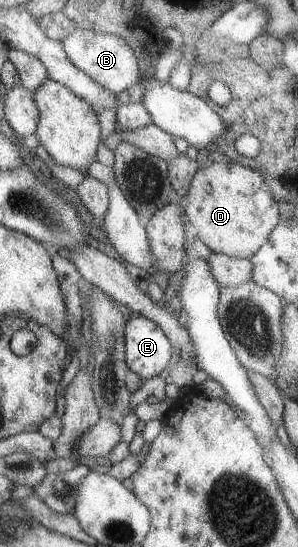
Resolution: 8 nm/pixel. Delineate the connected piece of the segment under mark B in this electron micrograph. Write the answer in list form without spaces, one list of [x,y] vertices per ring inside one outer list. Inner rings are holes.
[[[78,28],[70,33],[64,41],[64,49],[68,59],[81,69],[88,77],[92,77],[103,89],[118,94],[128,89],[140,79],[140,64],[136,59],[136,51],[130,41],[122,35],[105,34],[92,30]]]

